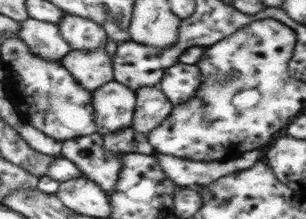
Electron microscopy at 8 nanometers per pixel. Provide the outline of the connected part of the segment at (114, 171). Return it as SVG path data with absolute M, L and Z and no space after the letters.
M98 132L91 135L76 137L62 141L62 150L59 157L69 160L81 170L85 178L94 181L107 195L116 186L121 172L121 154L107 151L103 147L104 139Z

